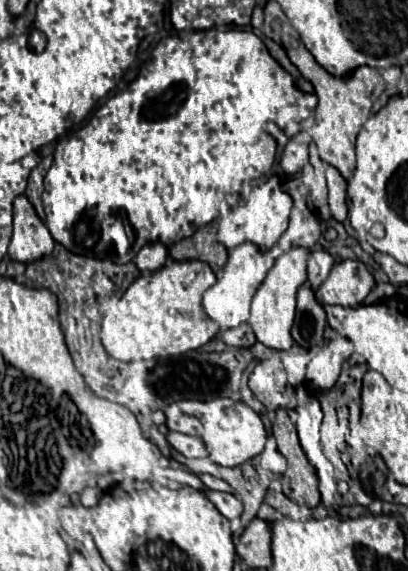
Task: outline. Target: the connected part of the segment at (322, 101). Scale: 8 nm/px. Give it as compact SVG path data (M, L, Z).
M307 49L301 53L289 51L289 59L301 71L301 75L313 85L317 95L315 129L311 131L311 137L317 143L319 155L325 163L333 165L345 177L345 181L349 181L355 169L355 137L363 123L369 119L373 101L385 91L385 81L381 73L371 67L359 67L355 73L337 79L329 75L323 67L319 67Z

